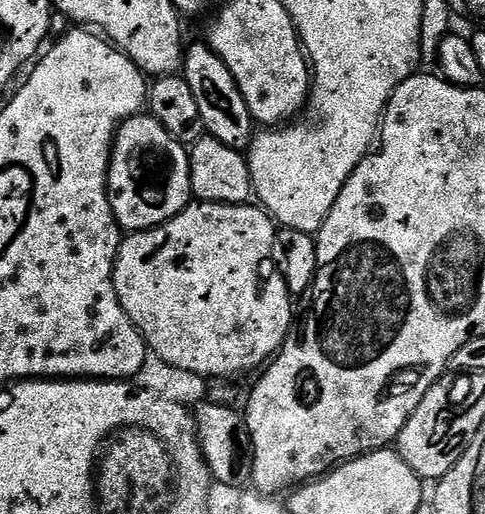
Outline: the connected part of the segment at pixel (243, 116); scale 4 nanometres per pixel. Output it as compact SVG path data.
M209 44L194 45L184 53L184 76L188 87L192 87L192 95L196 95L196 107L200 107L203 130L215 137L220 143L239 151L250 148L250 142L256 133L256 122L248 111L248 103L244 103L244 95L240 95L240 87L236 87L236 79L232 79L232 71L216 55Z

